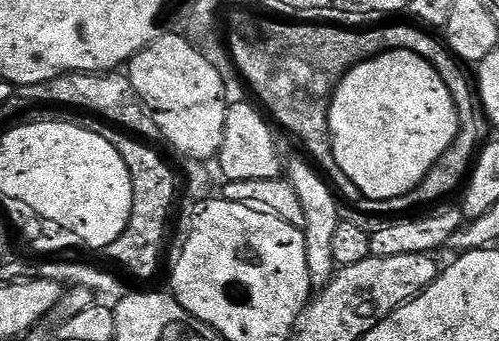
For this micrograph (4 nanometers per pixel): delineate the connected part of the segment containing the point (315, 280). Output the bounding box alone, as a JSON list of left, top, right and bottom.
[284,160,342,291]

